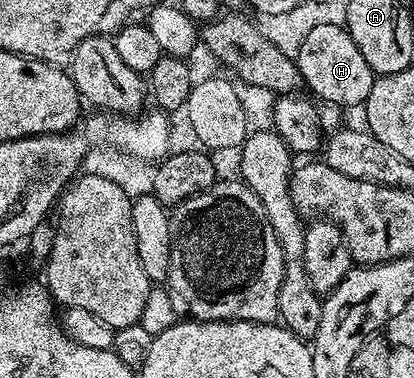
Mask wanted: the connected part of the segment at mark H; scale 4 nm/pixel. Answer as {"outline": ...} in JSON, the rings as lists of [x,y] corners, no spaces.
{"outline":[[[341,24],[316,26],[316,30],[310,31],[308,38],[304,38],[304,46],[300,46],[296,63],[303,85],[307,89],[310,87],[309,91],[319,101],[327,100],[328,103],[339,104],[342,108],[365,105],[376,79],[368,62],[364,62],[364,54],[360,54],[356,42],[352,42],[349,32]]]}

